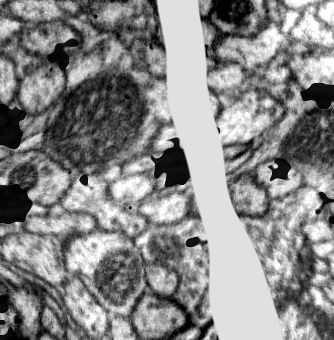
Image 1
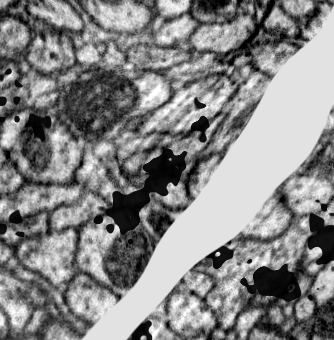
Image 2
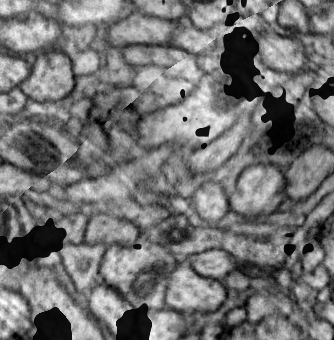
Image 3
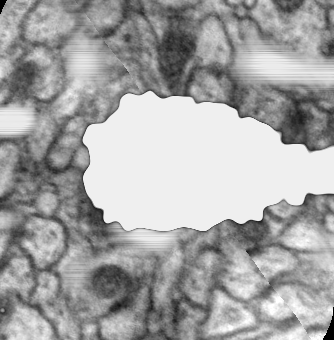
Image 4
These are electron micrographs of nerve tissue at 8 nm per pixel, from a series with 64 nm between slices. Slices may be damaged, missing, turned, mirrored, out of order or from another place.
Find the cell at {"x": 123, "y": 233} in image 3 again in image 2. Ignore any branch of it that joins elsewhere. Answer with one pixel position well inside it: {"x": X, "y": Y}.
{"x": 90, "y": 205}

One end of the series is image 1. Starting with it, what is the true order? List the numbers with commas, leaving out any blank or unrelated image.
1, 2, 4, 3

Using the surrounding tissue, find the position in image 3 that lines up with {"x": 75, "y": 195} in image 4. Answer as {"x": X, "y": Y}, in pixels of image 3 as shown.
{"x": 105, "y": 84}

